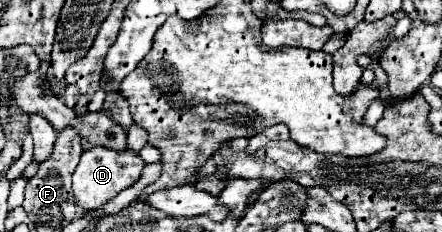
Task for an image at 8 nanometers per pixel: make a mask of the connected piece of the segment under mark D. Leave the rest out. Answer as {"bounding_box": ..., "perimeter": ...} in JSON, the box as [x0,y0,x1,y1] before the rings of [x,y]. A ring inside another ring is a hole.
{"bounding_box":[72,148,144,210],"perimeter":[[[90,148],[82,154],[74,174],[72,174],[72,192],[74,198],[80,202],[80,206],[84,210],[96,210],[102,204],[106,204],[108,200],[112,200],[118,192],[122,192],[124,188],[132,186],[140,174],[142,174],[144,162],[140,156],[136,156],[132,150],[124,150],[124,152],[114,152],[108,148]]]}

